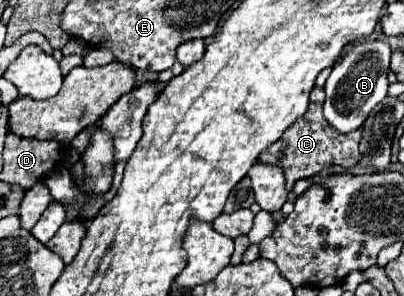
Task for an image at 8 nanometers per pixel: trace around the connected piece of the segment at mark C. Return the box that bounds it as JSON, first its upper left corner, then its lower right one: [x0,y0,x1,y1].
[259,87,361,189]

